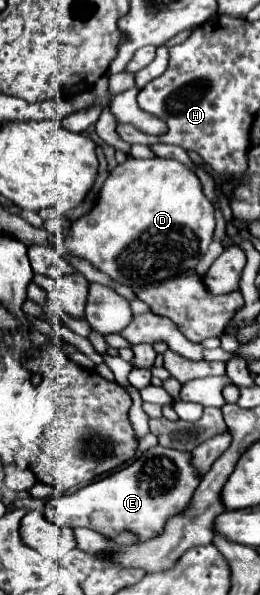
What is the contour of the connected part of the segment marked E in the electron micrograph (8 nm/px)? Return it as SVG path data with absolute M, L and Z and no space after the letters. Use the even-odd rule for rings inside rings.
M158 444L154 448L148 448L146 454L136 458L124 470L118 470L102 480L90 482L74 494L52 498L46 504L44 514L50 522L62 528L84 526L98 530L106 538L114 538L122 530L132 530L140 538L150 540L156 534L160 534L166 518L186 508L186 504L192 498L192 492L200 484L198 476L190 466L190 458L192 456L188 452L178 452Z

